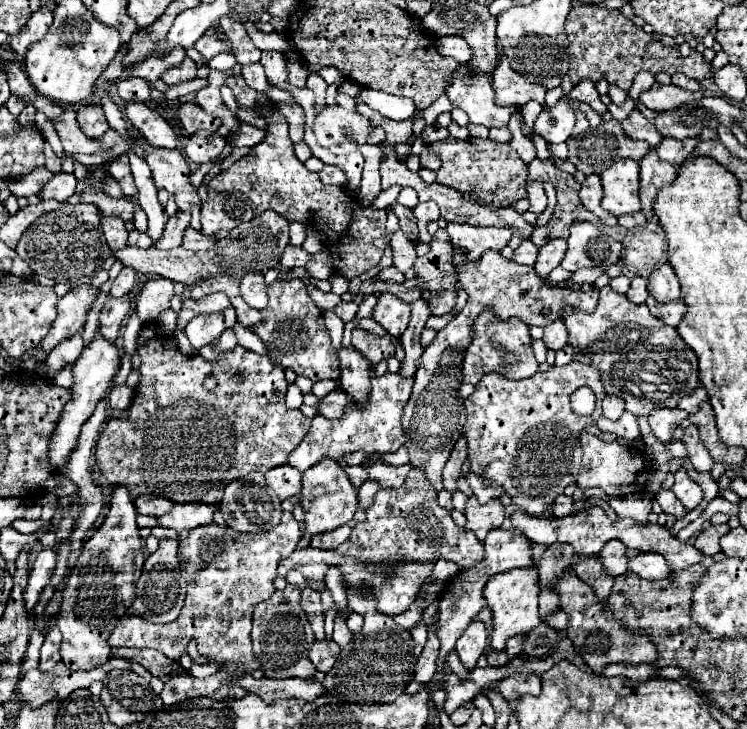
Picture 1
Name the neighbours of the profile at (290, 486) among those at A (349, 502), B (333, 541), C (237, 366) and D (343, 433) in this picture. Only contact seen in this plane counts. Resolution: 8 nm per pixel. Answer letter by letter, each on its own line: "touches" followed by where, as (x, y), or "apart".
A: touches (301, 483)
B: apart
C: touches (274, 466)
D: touches (294, 467)

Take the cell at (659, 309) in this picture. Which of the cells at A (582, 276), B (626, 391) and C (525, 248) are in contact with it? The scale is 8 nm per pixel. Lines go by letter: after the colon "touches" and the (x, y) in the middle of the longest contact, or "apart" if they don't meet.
A: apart
B: touches (657, 318)
C: apart

